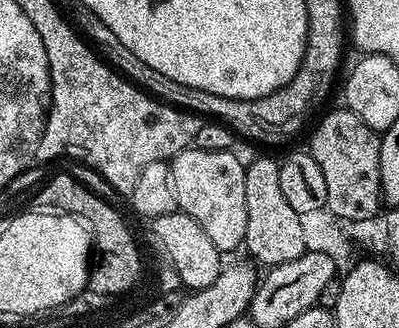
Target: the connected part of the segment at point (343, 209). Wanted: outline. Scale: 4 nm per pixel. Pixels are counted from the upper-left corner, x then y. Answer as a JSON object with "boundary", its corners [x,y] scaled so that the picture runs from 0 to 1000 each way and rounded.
{"boundary":[[[862,326],[830,335],[784,393],[769,454],[810,521],[810,549],[820,558],[820,637],[857,677],[902,680],[957,646],[952,433],[937,393]]]}

